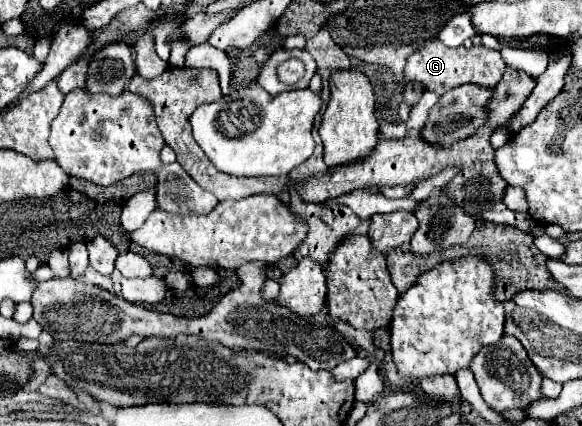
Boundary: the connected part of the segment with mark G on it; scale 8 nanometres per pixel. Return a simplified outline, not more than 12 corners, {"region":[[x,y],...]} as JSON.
{"region":[[430,40],[404,74],[442,96],[468,82],[496,86],[506,64],[484,46]]}

